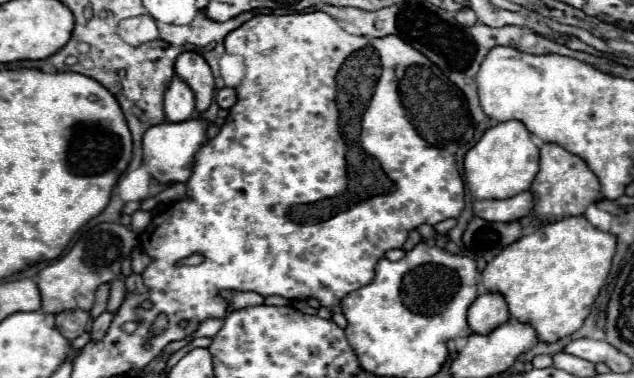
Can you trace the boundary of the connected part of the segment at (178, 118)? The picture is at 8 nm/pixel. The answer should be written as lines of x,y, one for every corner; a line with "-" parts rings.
174,74
166,92
164,92
164,110
166,110
166,120
170,122
182,122
192,118
194,108
194,92
192,88
178,76

